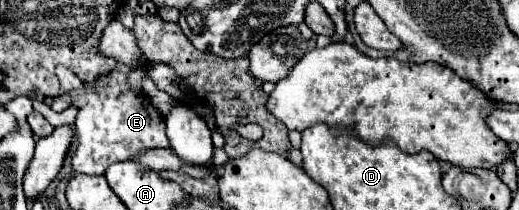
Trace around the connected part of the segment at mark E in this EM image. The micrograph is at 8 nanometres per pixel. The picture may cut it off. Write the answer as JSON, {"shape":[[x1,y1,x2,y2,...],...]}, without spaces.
{"shape":[[117,64,107,76,101,78,101,82,85,84,85,88,71,90,68,96,65,94,54,99,51,108,56,112,62,112,70,106,77,106,79,114,75,120,75,138,77,138,77,150,71,158,73,170,83,174,103,174,105,168,119,160,129,160,143,148,167,148,167,136,165,136,165,118,149,104,149,100,133,90,127,88,127,74,131,66]]}

